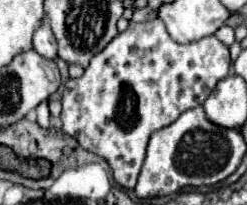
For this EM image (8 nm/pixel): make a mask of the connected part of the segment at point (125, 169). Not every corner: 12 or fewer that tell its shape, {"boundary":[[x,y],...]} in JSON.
{"boundary":[[161,19],[63,91],[63,131],[133,189],[149,137],[229,75]]}

